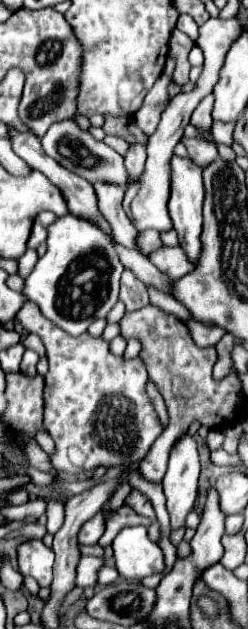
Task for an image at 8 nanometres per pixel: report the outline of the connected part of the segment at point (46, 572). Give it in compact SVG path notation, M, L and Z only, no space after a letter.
M29 540L19 546L19 572L23 576L31 576L39 582L39 586L51 586L55 554L41 540Z

